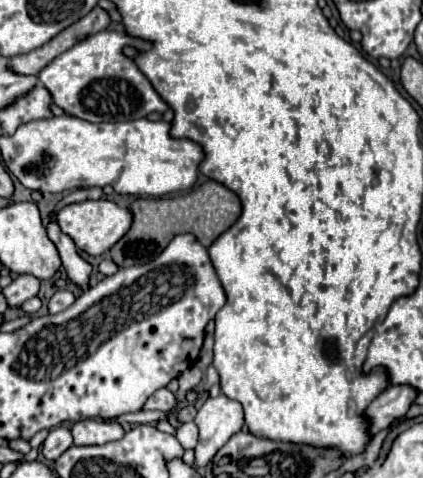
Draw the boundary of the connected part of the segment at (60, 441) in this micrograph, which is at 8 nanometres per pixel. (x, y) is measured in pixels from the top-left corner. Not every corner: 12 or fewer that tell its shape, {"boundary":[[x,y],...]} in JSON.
{"boundary":[[57,426],[43,442],[43,456],[57,460],[73,446],[71,430]]}

